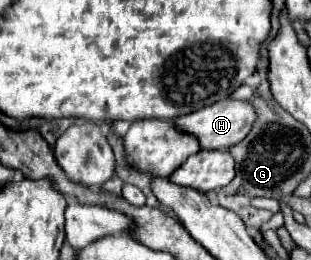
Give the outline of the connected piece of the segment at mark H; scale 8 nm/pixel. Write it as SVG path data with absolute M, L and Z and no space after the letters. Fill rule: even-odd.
M222 99L220 103L202 107L200 111L188 113L180 119L176 119L176 127L184 133L196 135L202 149L230 149L232 145L240 143L256 123L256 109L250 101L236 101L236 99Z

